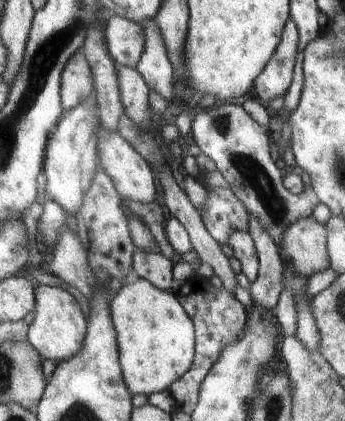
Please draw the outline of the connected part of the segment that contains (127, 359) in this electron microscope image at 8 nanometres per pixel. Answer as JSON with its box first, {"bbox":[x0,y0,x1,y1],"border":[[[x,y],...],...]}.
{"bbox":[111,277,195,397],"border":[[[139,277],[135,282],[123,284],[117,295],[111,298],[111,316],[120,336],[121,368],[130,393],[150,397],[165,391],[191,368],[195,346],[194,326],[176,294],[165,292],[151,281]]]}

